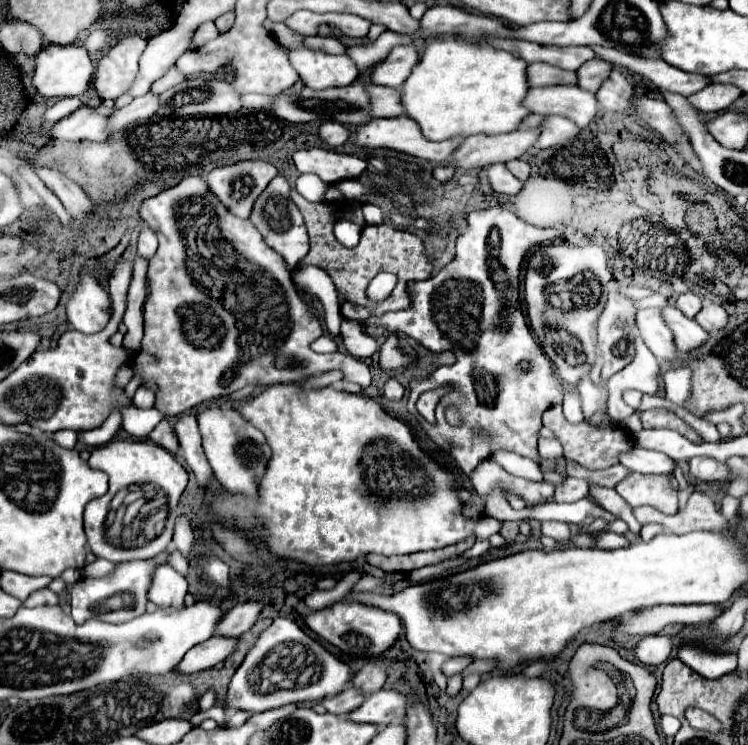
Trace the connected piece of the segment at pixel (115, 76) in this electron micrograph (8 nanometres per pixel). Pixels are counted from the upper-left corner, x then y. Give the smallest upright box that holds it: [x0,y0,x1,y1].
[92,36,146,100]

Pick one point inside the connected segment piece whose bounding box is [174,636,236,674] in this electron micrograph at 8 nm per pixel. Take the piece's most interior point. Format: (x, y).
(209, 653)

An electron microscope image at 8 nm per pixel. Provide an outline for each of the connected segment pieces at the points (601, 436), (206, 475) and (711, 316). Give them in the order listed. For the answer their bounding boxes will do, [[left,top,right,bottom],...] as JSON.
[[542,404,634,470],[174,414,212,486],[696,304,726,330]]

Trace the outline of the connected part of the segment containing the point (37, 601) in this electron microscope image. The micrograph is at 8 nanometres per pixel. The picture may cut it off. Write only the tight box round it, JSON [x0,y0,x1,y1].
[24,588,58,606]

